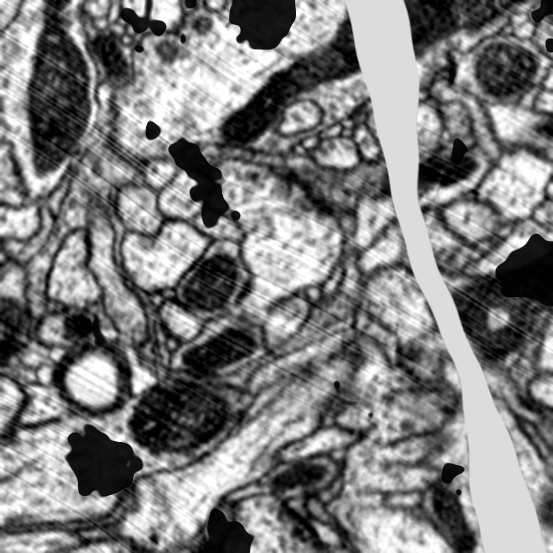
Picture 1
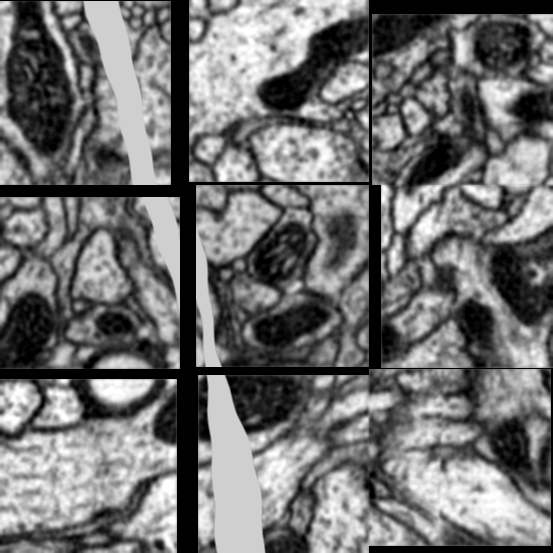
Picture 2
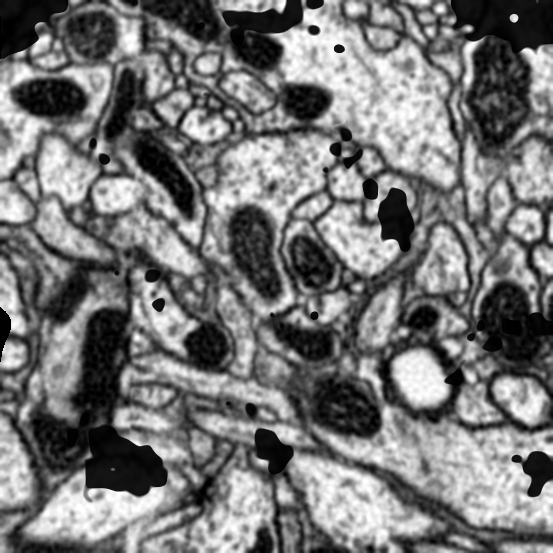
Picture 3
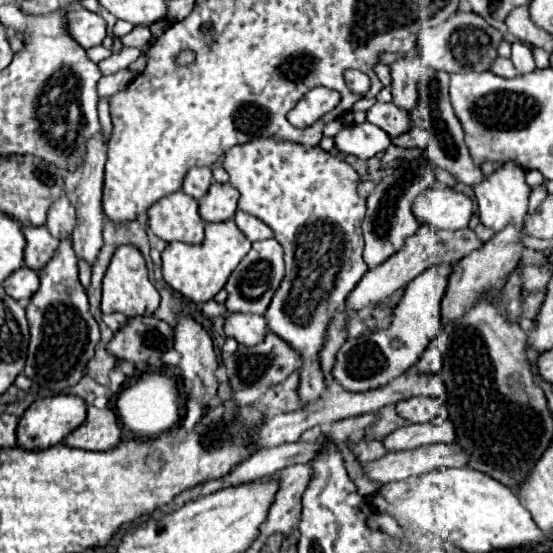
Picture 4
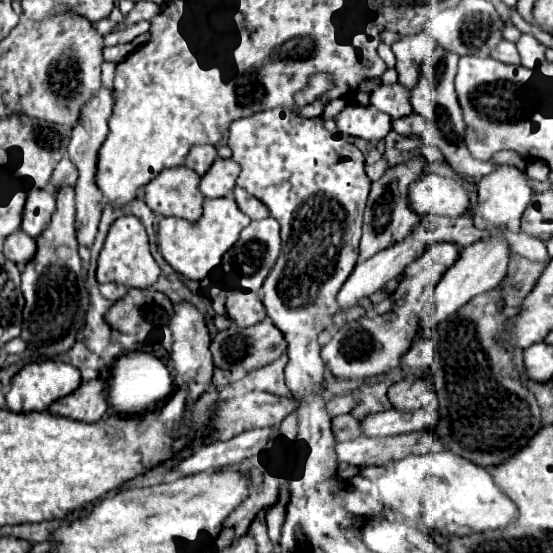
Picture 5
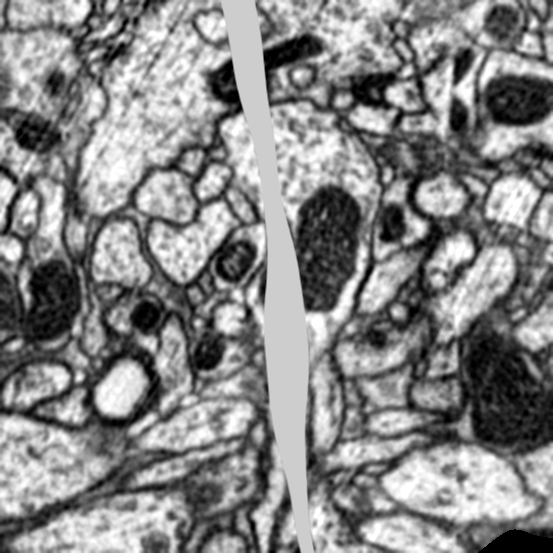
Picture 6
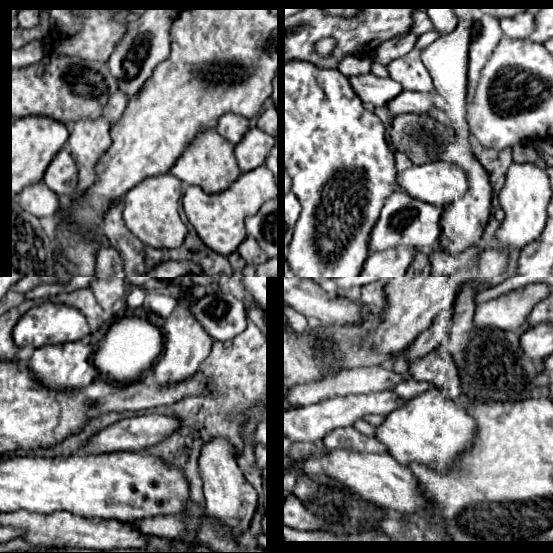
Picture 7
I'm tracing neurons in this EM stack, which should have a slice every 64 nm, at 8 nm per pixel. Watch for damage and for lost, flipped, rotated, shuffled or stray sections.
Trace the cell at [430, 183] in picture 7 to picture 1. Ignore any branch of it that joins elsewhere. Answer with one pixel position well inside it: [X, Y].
[471, 220]

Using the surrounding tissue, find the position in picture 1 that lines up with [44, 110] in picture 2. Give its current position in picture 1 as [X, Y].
[59, 116]

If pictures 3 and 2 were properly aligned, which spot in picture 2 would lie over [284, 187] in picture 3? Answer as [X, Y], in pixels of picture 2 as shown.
[304, 177]

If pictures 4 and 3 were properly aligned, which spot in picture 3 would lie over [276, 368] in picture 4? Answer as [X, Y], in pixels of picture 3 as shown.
[294, 351]

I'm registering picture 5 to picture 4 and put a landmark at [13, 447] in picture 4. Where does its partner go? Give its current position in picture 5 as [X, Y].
[2, 412]

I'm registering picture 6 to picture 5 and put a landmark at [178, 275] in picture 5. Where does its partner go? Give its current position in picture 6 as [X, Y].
[167, 277]

